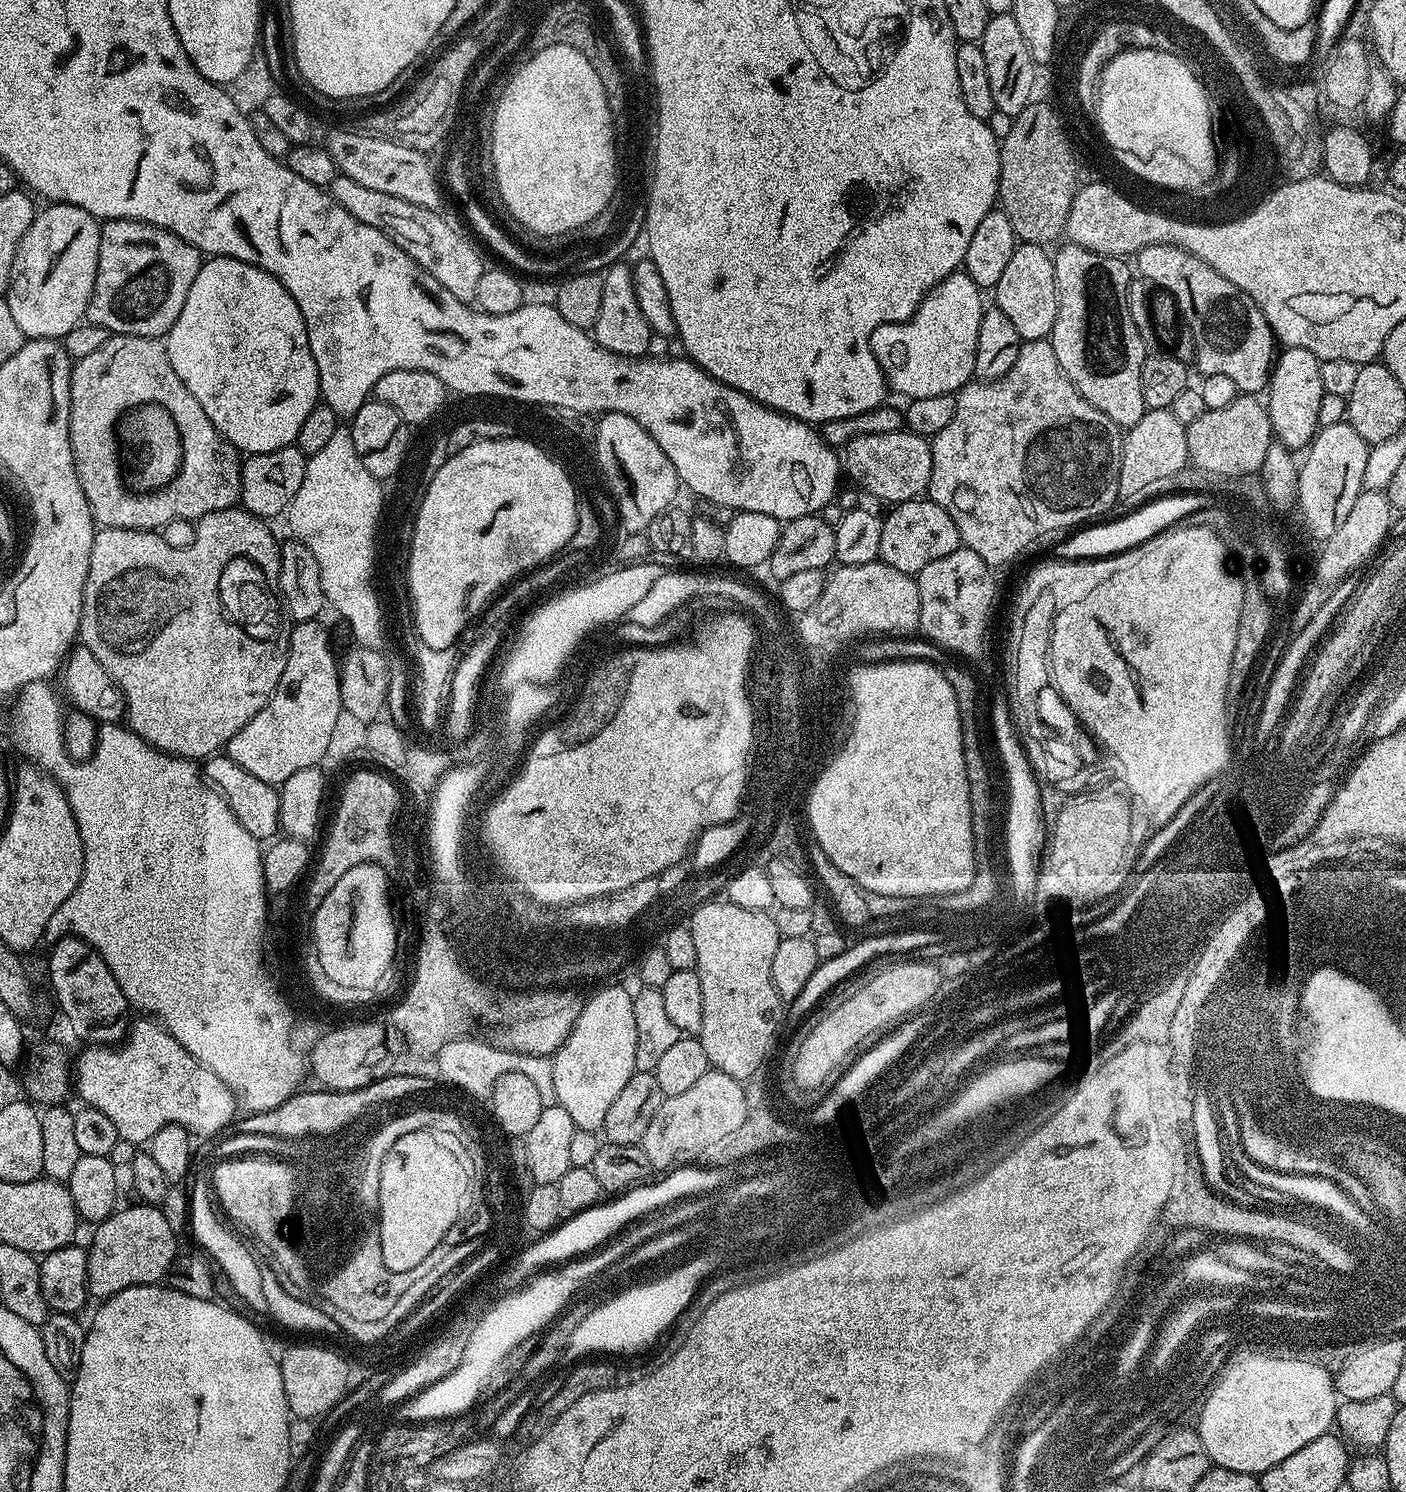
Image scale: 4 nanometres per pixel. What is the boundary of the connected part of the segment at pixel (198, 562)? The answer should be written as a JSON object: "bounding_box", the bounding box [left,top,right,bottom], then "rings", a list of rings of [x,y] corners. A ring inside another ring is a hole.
{"bounding_box":[78,506,288,762],"rings":[[[237,506],[234,508],[227,508],[222,513],[222,519],[224,520],[220,524],[220,537],[217,540],[212,540],[207,544],[206,541],[200,540],[197,544],[188,544],[185,548],[171,548],[166,541],[163,540],[159,531],[153,530],[150,532],[139,532],[138,530],[126,530],[125,528],[105,528],[101,527],[96,533],[94,538],[94,546],[90,550],[90,570],[86,574],[86,586],[84,587],[84,597],[82,598],[82,614],[80,615],[80,630],[78,633],[79,643],[86,646],[86,650],[90,650],[90,654],[94,654],[94,658],[98,658],[98,662],[102,665],[102,670],[106,670],[106,674],[110,674],[110,678],[120,688],[121,694],[127,700],[127,713],[126,713],[126,724],[127,727],[131,728],[134,734],[138,734],[146,741],[151,748],[156,748],[160,752],[169,752],[171,756],[182,756],[185,760],[191,760],[193,762],[203,761],[209,756],[215,756],[221,751],[229,742],[230,738],[234,738],[234,734],[238,734],[238,730],[242,730],[242,726],[246,726],[246,722],[250,722],[250,718],[254,718],[254,714],[258,714],[258,710],[262,710],[262,706],[266,706],[268,699],[274,694],[274,690],[278,686],[278,682],[282,678],[282,670],[286,670],[286,658],[288,657],[288,634],[282,634],[280,640],[276,642],[252,642],[250,638],[244,638],[244,636],[236,636],[236,638],[206,638],[204,640],[204,648],[210,648],[210,650],[202,650],[202,628],[200,628],[200,606],[202,606],[202,594],[208,594],[212,588],[217,588],[218,582],[220,581],[220,575],[222,570],[240,570],[240,564],[248,564],[252,562],[254,564],[254,554],[266,554],[262,552],[260,548],[273,548],[278,543],[277,537],[272,536],[272,532],[267,528],[265,521],[259,516],[252,515],[251,512],[245,512],[243,507]]]}

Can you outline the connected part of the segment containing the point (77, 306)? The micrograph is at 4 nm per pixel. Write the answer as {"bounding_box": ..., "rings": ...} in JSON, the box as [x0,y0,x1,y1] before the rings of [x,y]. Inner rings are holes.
{"bounding_box":[6,202,101,340],"rings":[[[52,202],[44,207],[48,208],[41,207],[37,211],[30,222],[30,230],[26,230],[18,242],[6,299],[24,337],[29,340],[60,340],[82,323],[88,311],[94,278],[98,274],[101,221],[73,204]]]}

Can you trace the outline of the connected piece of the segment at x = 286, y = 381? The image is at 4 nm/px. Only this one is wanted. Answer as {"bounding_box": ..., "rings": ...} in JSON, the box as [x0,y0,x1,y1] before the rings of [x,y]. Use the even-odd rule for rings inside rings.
{"bounding_box":[166,256,321,456],"rings":[[[213,256],[201,263],[198,278],[194,278],[194,286],[190,286],[190,294],[186,294],[186,306],[182,306],[182,314],[178,314],[174,326],[168,331],[166,347],[170,366],[174,366],[174,374],[178,374],[186,390],[190,390],[194,398],[198,398],[198,406],[206,410],[206,418],[210,418],[210,422],[219,430],[221,436],[241,453],[257,456],[293,447],[298,438],[298,430],[302,430],[302,422],[306,422],[310,410],[314,410],[316,405],[321,403],[318,366],[314,362],[314,354],[310,354],[308,327],[302,318],[302,310],[298,310],[298,302],[290,298],[286,286],[282,286],[278,278],[274,278],[258,266],[235,260],[233,256]]]}

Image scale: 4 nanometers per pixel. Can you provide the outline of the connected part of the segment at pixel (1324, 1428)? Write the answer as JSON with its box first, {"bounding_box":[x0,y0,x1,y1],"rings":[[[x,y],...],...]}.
{"bounding_box":[1198,1360,1338,1474],"rings":[[[1243,1360],[1240,1368],[1232,1368],[1224,1376],[1224,1384],[1216,1387],[1216,1396],[1208,1400],[1208,1412],[1198,1422],[1198,1431],[1215,1467],[1259,1474],[1282,1462],[1282,1458],[1290,1458],[1294,1450],[1302,1450],[1306,1442],[1325,1435],[1333,1427],[1337,1407],[1338,1393],[1331,1371],[1304,1365],[1301,1360]]]}

